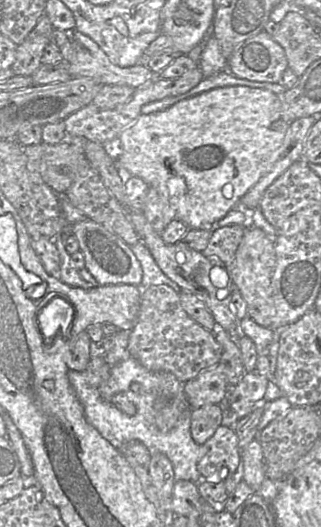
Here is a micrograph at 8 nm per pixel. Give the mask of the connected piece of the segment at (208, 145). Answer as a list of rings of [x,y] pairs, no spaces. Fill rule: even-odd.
[[[230,86],[203,92],[166,110],[141,113],[115,142],[103,146],[124,175],[141,178],[163,195],[174,209],[176,219],[189,229],[210,229],[272,168],[290,124],[282,117],[282,103],[274,92]]]

